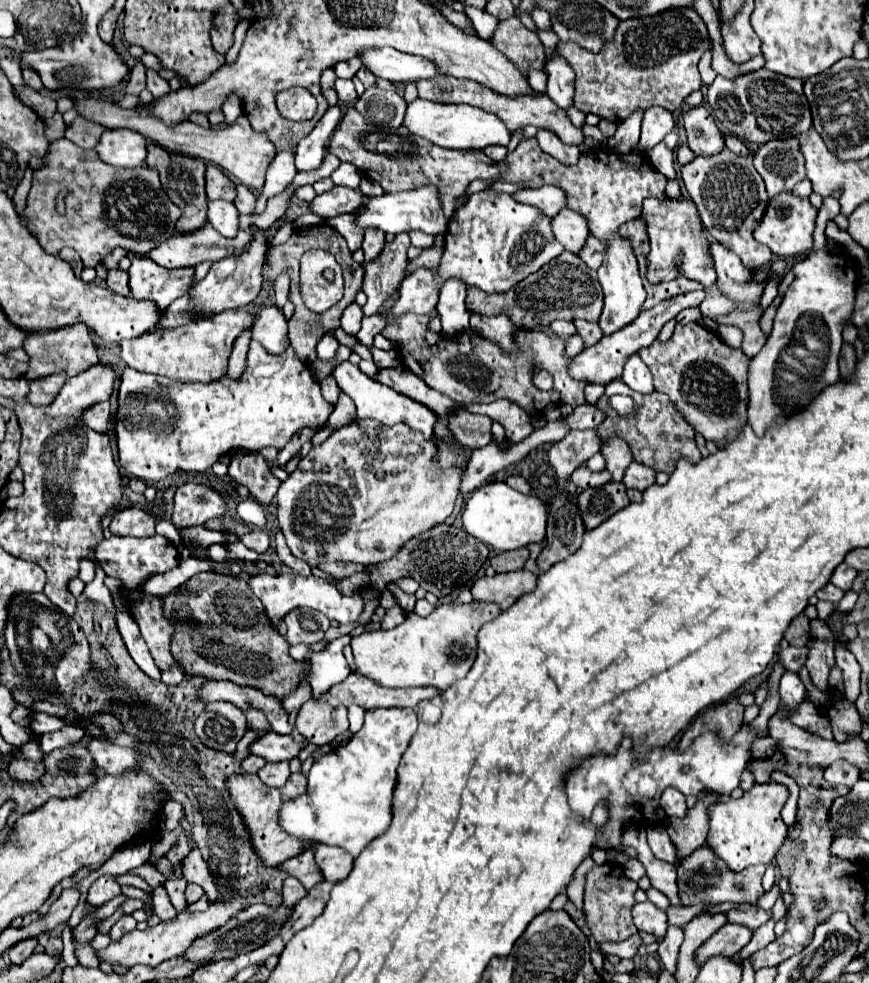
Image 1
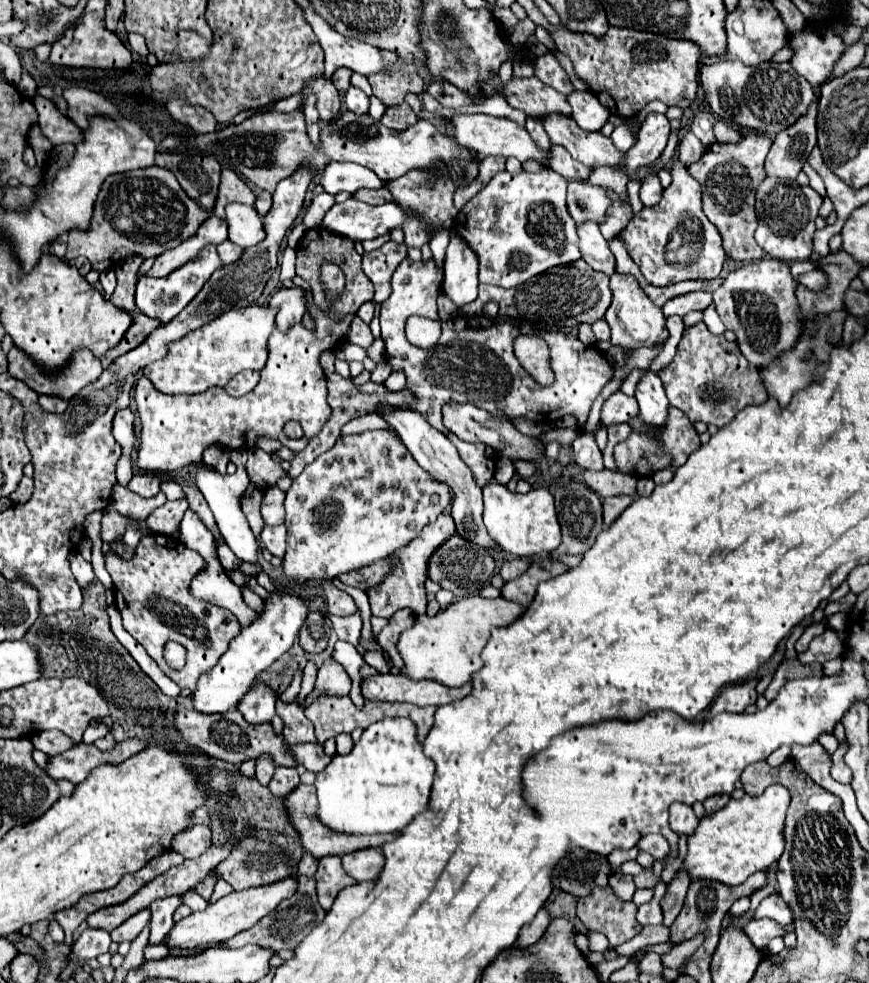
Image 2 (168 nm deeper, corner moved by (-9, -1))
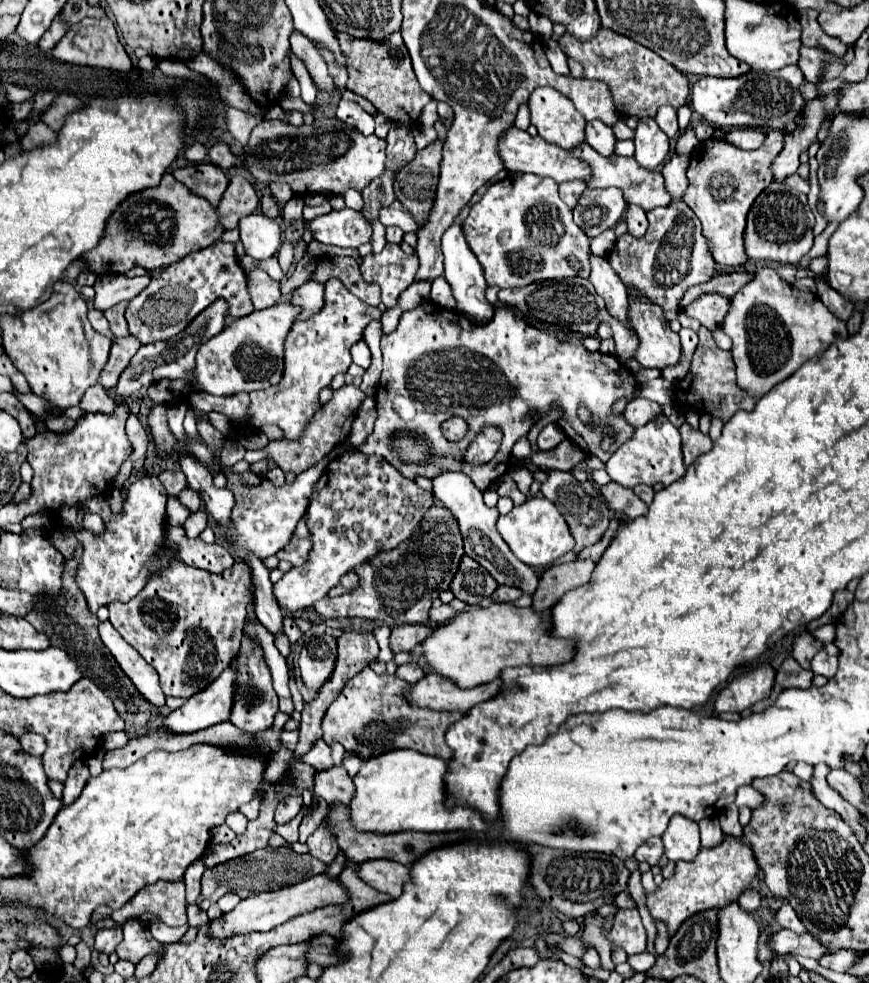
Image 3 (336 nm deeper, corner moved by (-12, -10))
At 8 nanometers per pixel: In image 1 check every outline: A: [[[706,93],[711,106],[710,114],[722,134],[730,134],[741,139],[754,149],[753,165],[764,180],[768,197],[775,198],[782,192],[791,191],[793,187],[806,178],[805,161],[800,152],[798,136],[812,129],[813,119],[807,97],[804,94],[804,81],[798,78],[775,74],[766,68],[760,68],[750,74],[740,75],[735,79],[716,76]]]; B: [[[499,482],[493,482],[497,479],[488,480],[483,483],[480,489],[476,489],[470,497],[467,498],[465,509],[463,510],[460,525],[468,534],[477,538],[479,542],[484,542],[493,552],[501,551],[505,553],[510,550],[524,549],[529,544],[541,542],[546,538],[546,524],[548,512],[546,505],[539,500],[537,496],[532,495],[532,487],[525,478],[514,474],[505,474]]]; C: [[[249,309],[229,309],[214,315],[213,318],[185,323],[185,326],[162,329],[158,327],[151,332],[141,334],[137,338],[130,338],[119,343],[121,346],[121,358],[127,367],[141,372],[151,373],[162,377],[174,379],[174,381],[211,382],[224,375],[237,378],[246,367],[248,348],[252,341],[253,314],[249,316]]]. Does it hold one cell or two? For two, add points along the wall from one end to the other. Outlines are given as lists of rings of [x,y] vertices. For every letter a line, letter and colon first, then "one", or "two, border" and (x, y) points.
A: two, border (797, 137), (773, 138), (753, 148)
B: two, border (503, 479), (515, 489), (531, 495)
C: two, border (251, 329), (246, 328), (232, 343), (227, 360), (227, 374)

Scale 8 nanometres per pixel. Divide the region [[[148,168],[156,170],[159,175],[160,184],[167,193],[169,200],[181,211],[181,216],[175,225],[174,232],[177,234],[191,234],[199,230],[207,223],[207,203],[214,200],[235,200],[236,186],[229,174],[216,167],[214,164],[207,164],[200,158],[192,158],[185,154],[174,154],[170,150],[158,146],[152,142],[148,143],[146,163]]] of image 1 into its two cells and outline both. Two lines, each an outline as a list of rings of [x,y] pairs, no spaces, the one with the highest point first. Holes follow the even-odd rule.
[[[149,142],[145,165],[158,172],[160,184],[167,193],[167,197],[181,211],[174,232],[177,234],[191,234],[192,231],[205,226],[208,203],[205,181],[207,162],[202,161],[200,158],[185,156],[185,154],[174,154],[174,152],[165,150],[158,144]]]
[[[214,164],[206,165],[206,195],[208,201],[225,200],[233,202],[235,200],[236,186],[229,174],[216,167]]]

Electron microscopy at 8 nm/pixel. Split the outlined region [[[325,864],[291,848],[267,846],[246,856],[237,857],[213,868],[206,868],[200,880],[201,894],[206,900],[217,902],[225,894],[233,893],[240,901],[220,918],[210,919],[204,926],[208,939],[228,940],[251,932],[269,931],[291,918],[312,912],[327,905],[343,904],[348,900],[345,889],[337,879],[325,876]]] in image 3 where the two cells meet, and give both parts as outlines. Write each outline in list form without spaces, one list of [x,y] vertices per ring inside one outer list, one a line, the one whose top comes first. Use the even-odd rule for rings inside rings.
[[[267,846],[267,848],[260,848],[249,855],[229,860],[229,863],[206,868],[200,880],[200,890],[206,900],[215,903],[219,898],[230,893],[243,899],[254,896],[255,893],[281,890],[289,885],[298,884],[300,881],[324,873],[325,870],[325,864],[311,857],[309,853],[298,854],[289,847],[273,848],[273,846]]]
[[[322,873],[312,876],[308,880],[300,881],[298,884],[281,888],[281,890],[255,893],[254,896],[240,899],[235,908],[230,912],[222,913],[220,918],[208,920],[204,929],[208,939],[228,940],[237,935],[269,931],[300,914],[312,912],[327,905],[343,904],[347,900],[345,889],[340,886],[339,881],[329,878],[325,876],[325,873]]]

